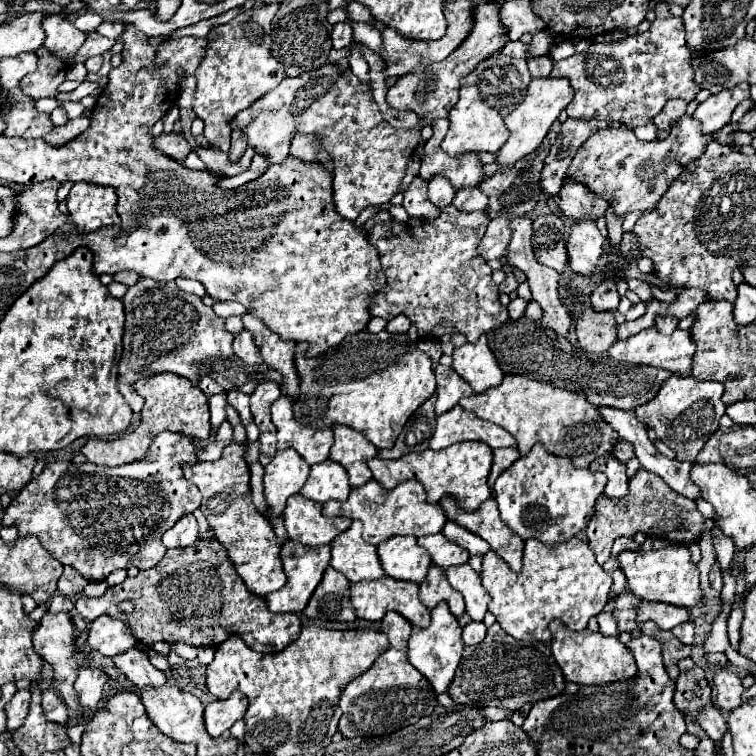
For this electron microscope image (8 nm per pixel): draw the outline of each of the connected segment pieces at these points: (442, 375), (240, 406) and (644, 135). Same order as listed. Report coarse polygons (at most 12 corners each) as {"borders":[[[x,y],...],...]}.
{"borders":[[[439,364],[435,414],[457,406],[473,394],[453,368]],[[227,392],[227,400],[239,412],[243,426],[253,422],[249,394]],[[653,122],[637,126],[635,136],[639,140],[655,140],[657,130]]]}

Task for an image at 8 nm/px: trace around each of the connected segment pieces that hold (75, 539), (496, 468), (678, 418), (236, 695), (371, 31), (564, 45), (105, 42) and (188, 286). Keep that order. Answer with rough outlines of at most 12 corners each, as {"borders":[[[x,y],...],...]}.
{"borders":[[[189,436],[53,462],[5,510],[87,580],[149,570],[201,504]],[[517,448],[493,450],[489,474],[491,490],[495,480],[521,454]],[[671,374],[639,422],[695,462],[727,406],[721,382]],[[241,692],[205,706],[205,726],[219,738],[245,716],[249,700]],[[355,24],[355,42],[381,48],[381,32],[371,24]],[[565,39],[553,44],[549,55],[554,61],[576,53],[573,43]],[[87,34],[83,46],[75,54],[77,62],[109,50],[115,40]],[[177,280],[183,292],[205,296],[205,288],[197,280]]]}

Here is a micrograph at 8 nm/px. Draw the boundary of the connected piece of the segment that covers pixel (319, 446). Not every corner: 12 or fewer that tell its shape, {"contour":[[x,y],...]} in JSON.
{"contour":[[293,400],[271,406],[279,450],[293,448],[307,464],[329,458],[331,430],[299,426]]}

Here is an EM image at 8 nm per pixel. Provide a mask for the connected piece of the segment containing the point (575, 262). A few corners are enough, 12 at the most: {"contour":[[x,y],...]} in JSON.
{"contour":[[581,218],[567,238],[569,266],[591,274],[603,252],[595,218]]}

